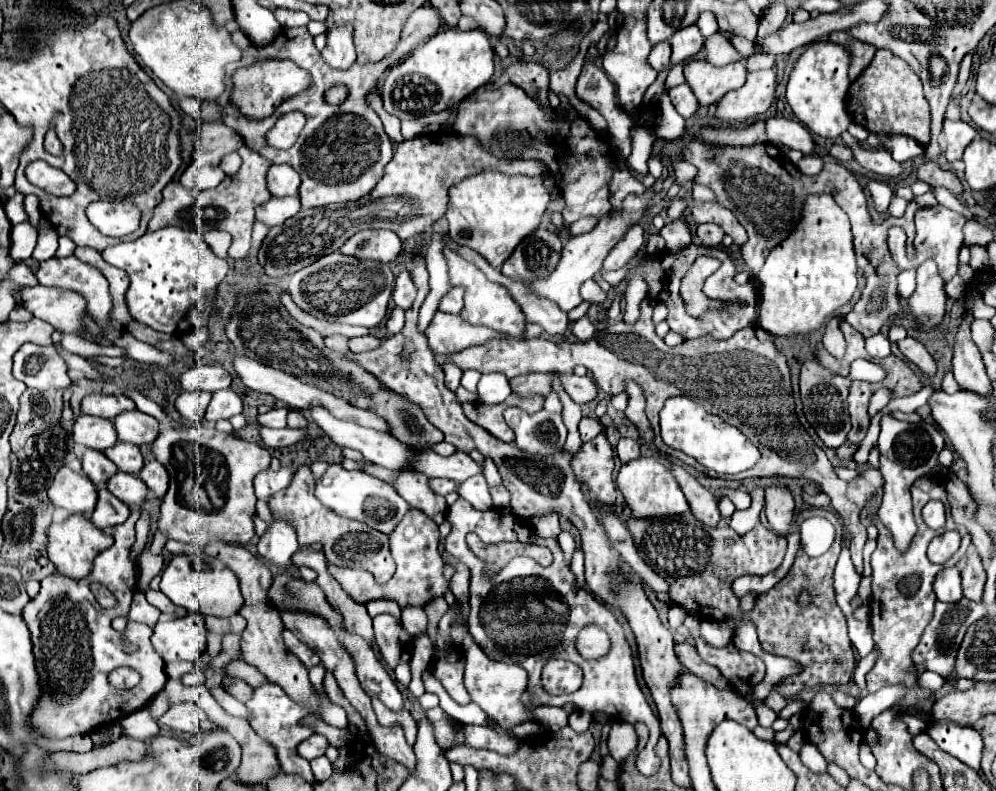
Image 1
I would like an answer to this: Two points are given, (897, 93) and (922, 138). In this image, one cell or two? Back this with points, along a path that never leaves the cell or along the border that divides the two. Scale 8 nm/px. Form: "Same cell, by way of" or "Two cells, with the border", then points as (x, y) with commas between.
Same cell, by way of (910, 117)

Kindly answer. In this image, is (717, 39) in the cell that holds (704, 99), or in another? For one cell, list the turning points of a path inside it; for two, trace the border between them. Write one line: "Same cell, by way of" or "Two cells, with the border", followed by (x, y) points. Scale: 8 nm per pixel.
Two cells, with the border (706, 60), (708, 63), (718, 67), (725, 67), (729, 63), (737, 62), (743, 63), (746, 67)

